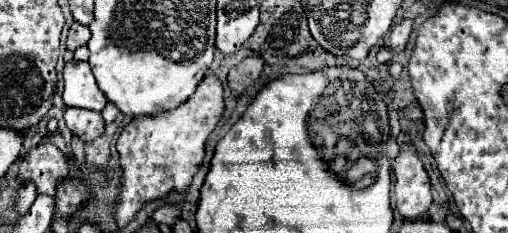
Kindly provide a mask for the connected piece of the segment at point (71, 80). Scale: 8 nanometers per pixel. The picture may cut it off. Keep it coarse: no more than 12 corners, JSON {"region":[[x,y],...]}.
{"region":[[87,61],[65,63],[63,103],[103,111]]}

